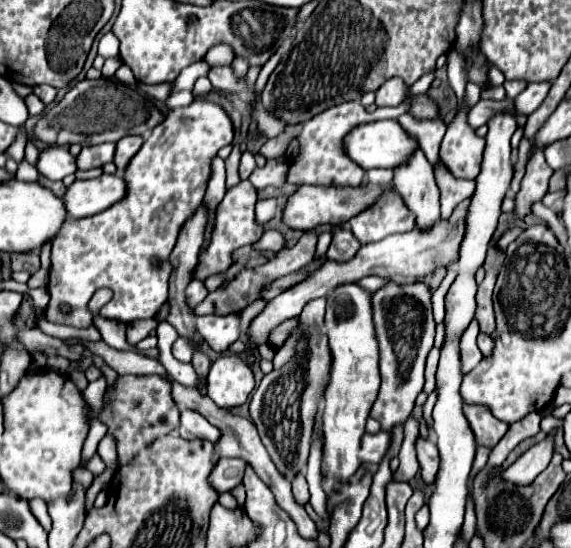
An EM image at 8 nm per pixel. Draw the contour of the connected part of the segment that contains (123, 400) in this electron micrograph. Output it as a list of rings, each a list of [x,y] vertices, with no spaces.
[[[127,375],[127,377],[119,377],[117,389],[113,393],[105,393],[105,411],[101,419],[115,435],[119,463],[125,465],[157,437],[163,437],[179,427],[179,409],[171,401],[171,385],[167,379],[159,375],[149,375],[149,377]]]

